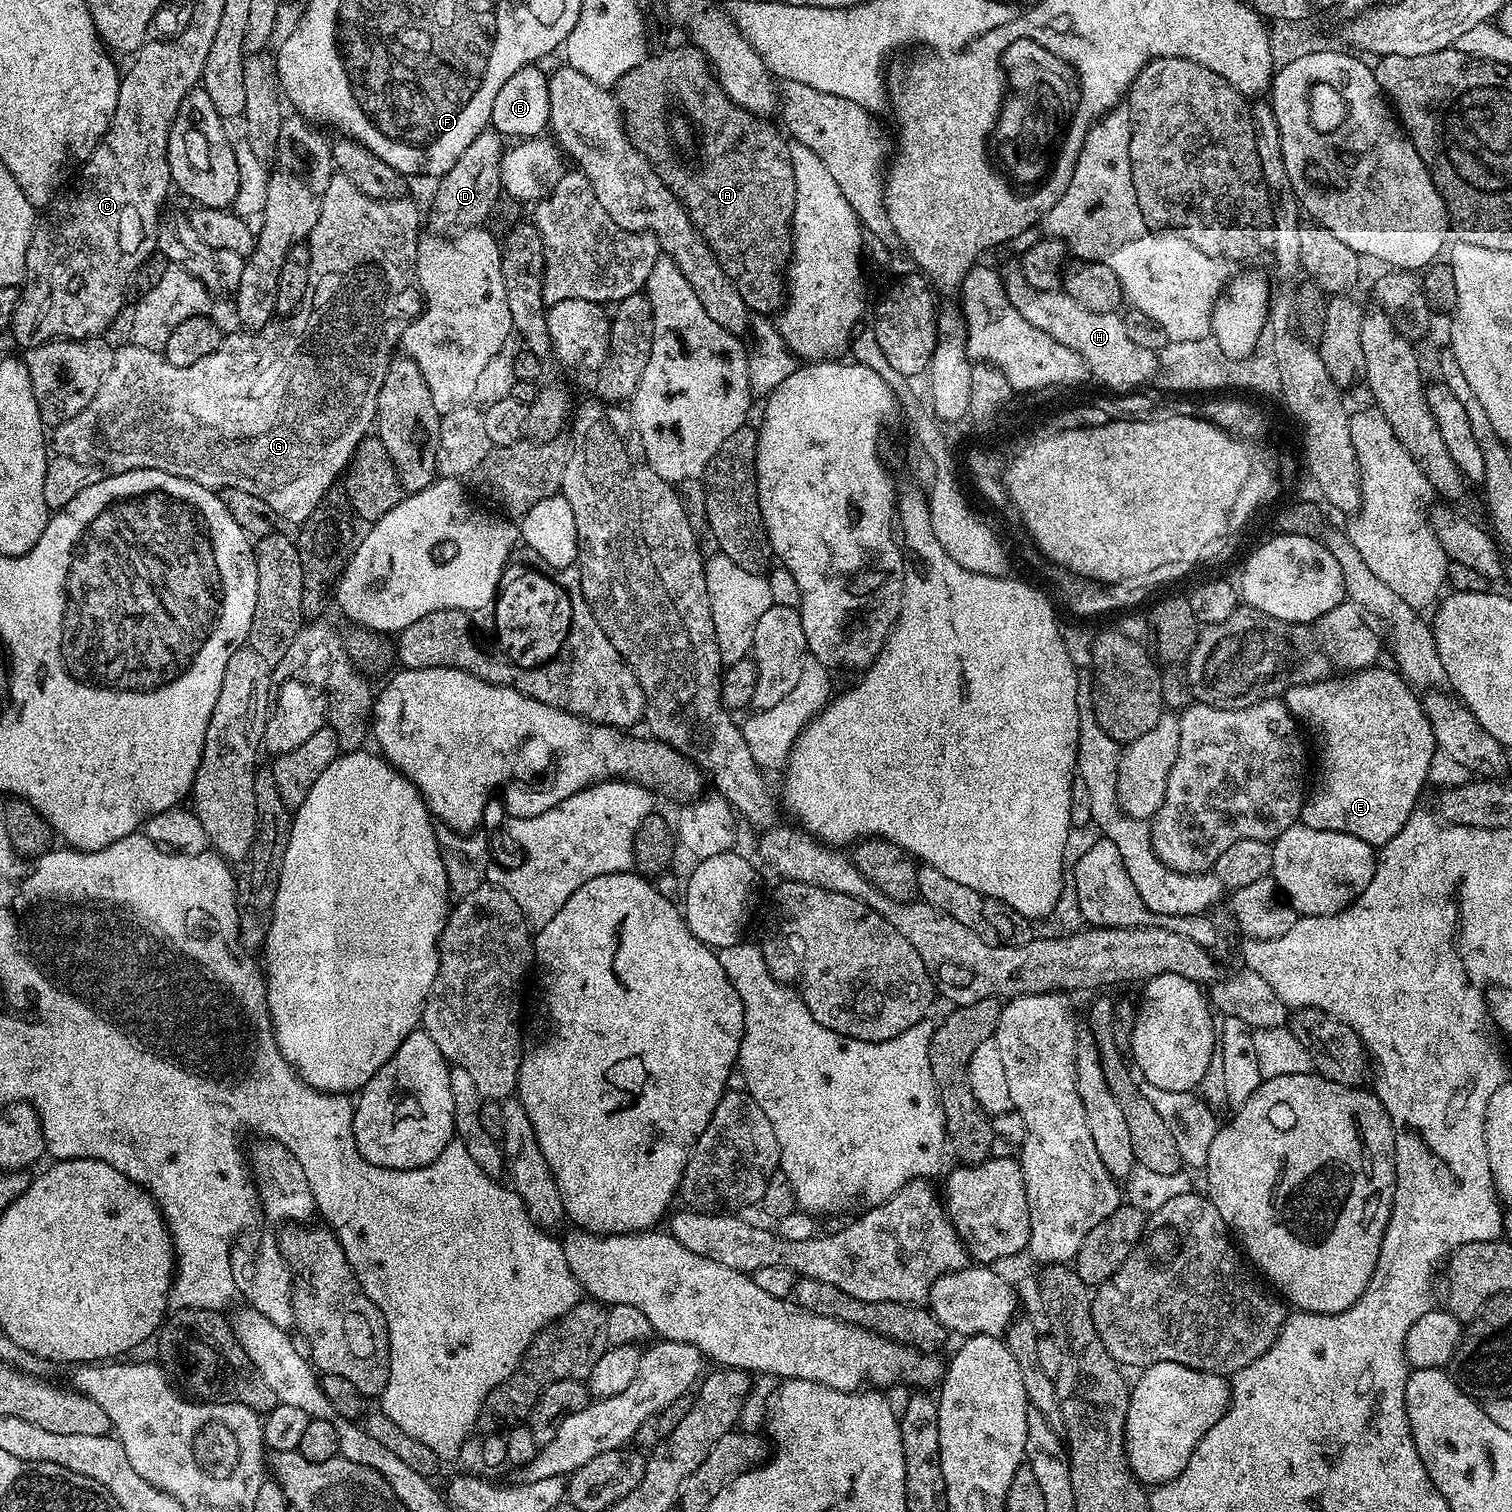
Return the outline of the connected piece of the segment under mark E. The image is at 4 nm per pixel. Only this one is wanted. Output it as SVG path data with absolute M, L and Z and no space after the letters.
M1380 667L1352 670L1341 675L1341 680L1329 678L1317 684L1299 684L1286 690L1282 697L1297 721L1316 735L1316 748L1320 751L1320 785L1313 792L1311 789L1305 799L1299 823L1310 826L1310 830L1350 834L1373 846L1390 842L1417 811L1416 799L1428 780L1432 759L1438 756L1421 697L1399 672Z

